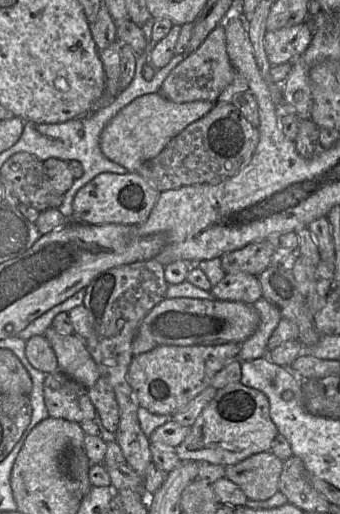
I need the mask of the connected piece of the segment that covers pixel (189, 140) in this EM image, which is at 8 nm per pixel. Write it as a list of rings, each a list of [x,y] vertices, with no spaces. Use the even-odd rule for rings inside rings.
[[[216,101],[202,118],[188,125],[152,159],[137,170],[159,192],[197,184],[217,184],[237,173],[250,160],[259,140],[258,128],[246,120],[230,102]]]

